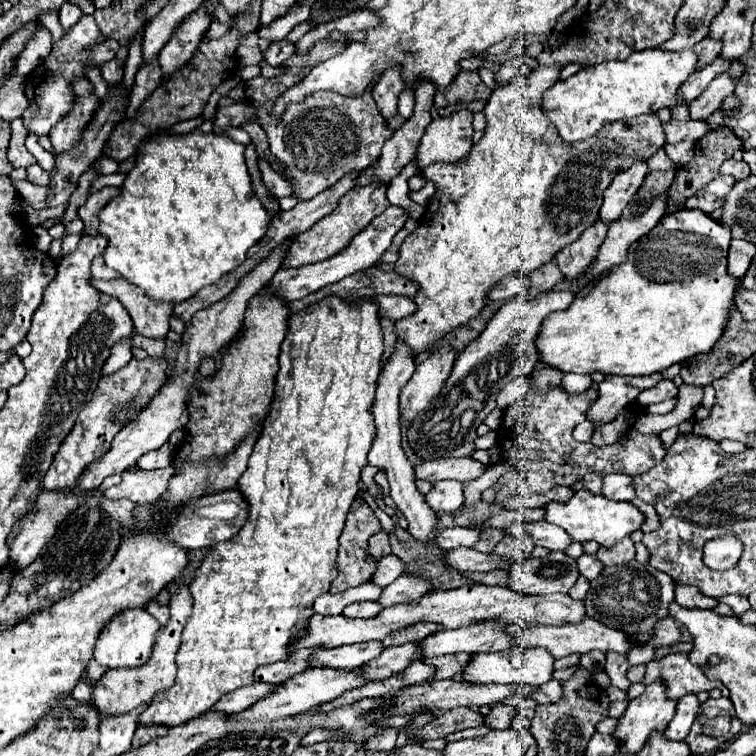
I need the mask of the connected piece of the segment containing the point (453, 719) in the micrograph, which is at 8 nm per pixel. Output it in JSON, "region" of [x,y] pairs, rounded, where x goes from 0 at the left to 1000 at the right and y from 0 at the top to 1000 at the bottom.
{"region":[[[603,937],[598,942],[582,944],[571,958],[556,966],[556,979],[571,979],[571,976],[590,976],[593,971],[603,966],[614,966],[622,960],[640,958],[640,947],[624,937]]]}

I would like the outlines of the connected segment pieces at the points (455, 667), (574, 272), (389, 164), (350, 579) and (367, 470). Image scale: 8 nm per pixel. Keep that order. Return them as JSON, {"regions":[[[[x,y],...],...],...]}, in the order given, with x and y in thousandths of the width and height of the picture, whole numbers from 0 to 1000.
{"regions":[[[[593,865],[593,868],[574,868],[561,876],[577,881],[577,899],[585,899],[585,897],[601,897],[606,889],[611,889],[614,881],[622,876],[622,868],[619,865]]],[[[791,291],[788,296],[783,296],[783,302],[772,304],[772,310],[762,320],[751,323],[749,328],[743,328],[735,336],[738,354],[749,370],[762,370],[775,360],[775,354],[780,352],[780,347],[786,344],[786,339],[794,328],[802,307],[804,307],[804,296],[799,296],[799,291]]],[[[556,108],[556,111],[553,111],[553,116],[550,116],[550,122],[548,122],[548,127],[550,127],[550,140],[548,140],[545,156],[537,159],[537,164],[534,164],[529,172],[524,172],[524,175],[519,177],[519,185],[513,185],[513,188],[505,193],[505,206],[503,206],[503,212],[500,212],[489,225],[479,228],[479,230],[468,238],[468,246],[513,243],[521,233],[529,230],[529,225],[532,225],[540,214],[548,212],[550,196],[553,196],[553,190],[556,190],[556,185],[558,185],[558,180],[561,180],[561,175],[563,175],[563,167],[571,161],[571,156],[569,156],[569,143],[571,143],[574,122],[577,122],[577,114],[574,114],[574,111],[569,111],[569,108]]],[[[476,659],[476,661],[466,669],[466,675],[460,677],[455,704],[452,704],[452,709],[450,709],[450,728],[447,728],[447,741],[444,741],[450,759],[447,759],[447,765],[439,770],[437,786],[450,786],[450,783],[455,783],[455,780],[460,780],[460,778],[466,778],[466,775],[476,775],[476,772],[492,767],[492,762],[495,762],[500,746],[492,741],[492,735],[489,735],[489,730],[487,730],[487,714],[489,714],[489,709],[497,706],[497,704],[503,704],[503,690],[500,690],[500,685],[495,683],[495,677],[489,675],[489,669]]],[[[484,614],[481,619],[479,619],[479,638],[484,640],[484,646],[489,648],[489,653],[505,653],[505,646],[497,646],[497,638],[495,638],[495,627],[500,624],[500,619],[495,619],[495,616],[489,616],[489,614]]]]}

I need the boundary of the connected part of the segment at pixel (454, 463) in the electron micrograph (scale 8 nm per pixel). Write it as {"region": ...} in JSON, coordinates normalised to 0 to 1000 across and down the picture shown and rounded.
{"region":[[[624,603],[616,606],[577,606],[577,608],[563,608],[553,616],[548,616],[550,632],[579,638],[587,632],[598,632],[606,638],[616,638],[624,632],[632,632],[643,622],[640,614],[627,608]]]}

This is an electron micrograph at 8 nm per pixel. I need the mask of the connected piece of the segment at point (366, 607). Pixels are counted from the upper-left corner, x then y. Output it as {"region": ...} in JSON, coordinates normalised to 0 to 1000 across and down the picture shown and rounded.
{"region":[[[471,796],[471,799],[463,799],[455,804],[455,815],[463,815],[463,817],[492,817],[492,815],[500,815],[505,810],[505,799],[500,796]]]}

